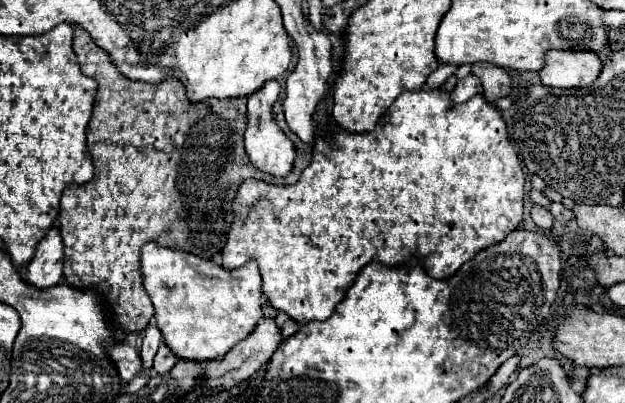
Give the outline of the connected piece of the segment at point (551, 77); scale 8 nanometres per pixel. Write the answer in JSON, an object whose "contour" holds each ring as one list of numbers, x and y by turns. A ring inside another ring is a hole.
{"contour":[[549,50,545,66,539,72,541,82,553,88,583,88,591,86,601,74,603,62,595,52]]}

